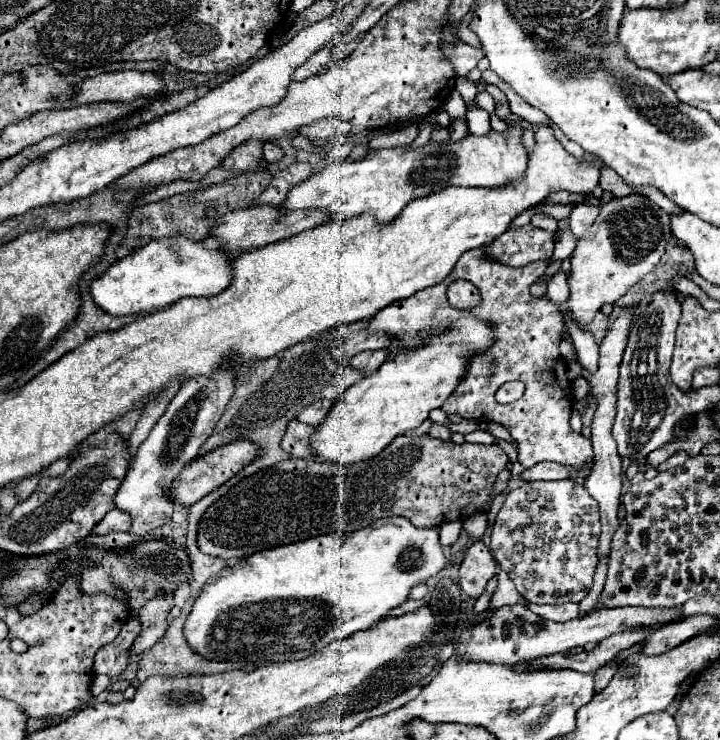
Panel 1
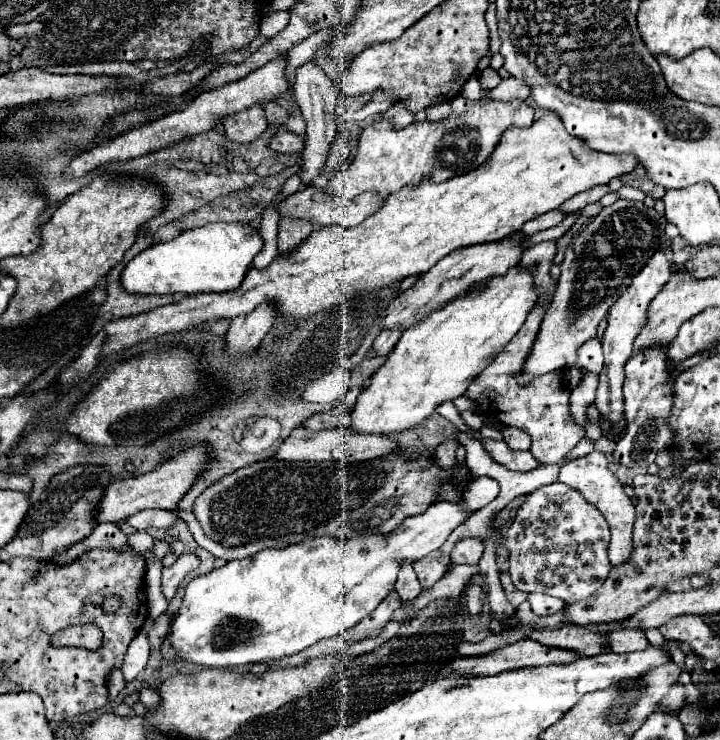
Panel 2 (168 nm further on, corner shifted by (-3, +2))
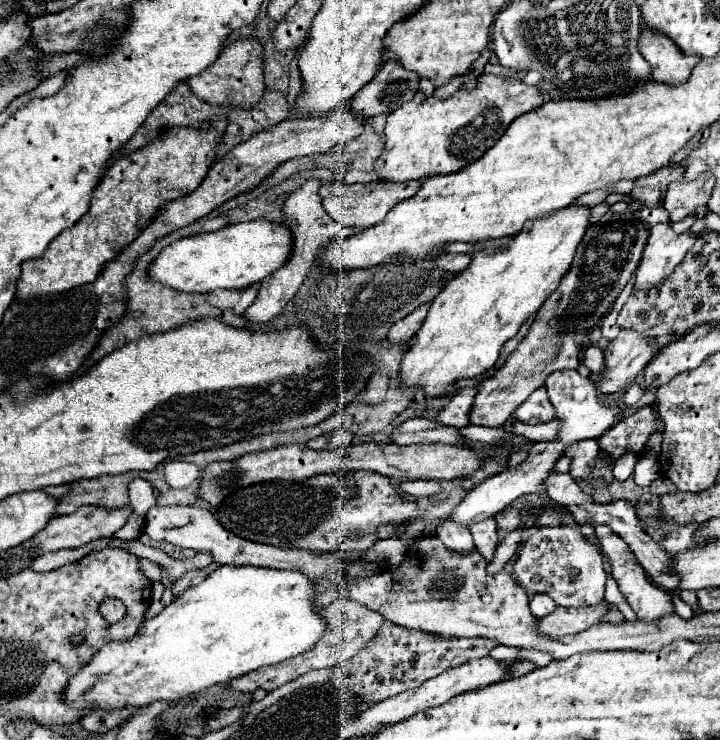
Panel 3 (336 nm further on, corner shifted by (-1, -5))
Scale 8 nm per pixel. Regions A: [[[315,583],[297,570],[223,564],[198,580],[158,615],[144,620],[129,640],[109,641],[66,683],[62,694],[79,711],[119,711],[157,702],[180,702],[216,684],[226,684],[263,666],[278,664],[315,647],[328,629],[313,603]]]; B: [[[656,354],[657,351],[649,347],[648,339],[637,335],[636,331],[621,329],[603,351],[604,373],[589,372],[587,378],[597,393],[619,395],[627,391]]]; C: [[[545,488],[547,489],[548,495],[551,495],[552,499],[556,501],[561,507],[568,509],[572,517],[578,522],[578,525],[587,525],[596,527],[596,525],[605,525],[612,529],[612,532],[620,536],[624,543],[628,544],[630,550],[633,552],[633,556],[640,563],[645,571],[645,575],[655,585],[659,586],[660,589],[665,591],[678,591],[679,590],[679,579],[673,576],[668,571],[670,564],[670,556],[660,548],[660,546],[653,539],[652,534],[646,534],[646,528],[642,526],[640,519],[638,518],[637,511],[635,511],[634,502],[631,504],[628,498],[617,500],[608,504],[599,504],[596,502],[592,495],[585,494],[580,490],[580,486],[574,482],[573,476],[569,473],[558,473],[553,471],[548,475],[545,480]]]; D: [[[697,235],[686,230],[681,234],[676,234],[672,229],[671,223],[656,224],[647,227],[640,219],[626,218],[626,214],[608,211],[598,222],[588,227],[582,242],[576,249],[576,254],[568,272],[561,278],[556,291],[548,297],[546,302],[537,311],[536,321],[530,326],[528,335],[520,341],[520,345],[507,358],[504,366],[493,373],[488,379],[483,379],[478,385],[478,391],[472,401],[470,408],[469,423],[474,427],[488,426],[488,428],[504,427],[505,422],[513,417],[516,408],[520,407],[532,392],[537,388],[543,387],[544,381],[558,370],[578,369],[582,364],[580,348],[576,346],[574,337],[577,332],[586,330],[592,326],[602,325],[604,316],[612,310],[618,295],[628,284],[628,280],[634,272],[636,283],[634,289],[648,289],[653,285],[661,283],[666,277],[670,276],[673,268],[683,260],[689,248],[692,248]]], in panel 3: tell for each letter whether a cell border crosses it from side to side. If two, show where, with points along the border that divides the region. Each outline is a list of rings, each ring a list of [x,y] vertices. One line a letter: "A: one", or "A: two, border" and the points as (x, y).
A: one
B: one
C: one
D: two, border (648, 228), (642, 257), (636, 266), (636, 271)

